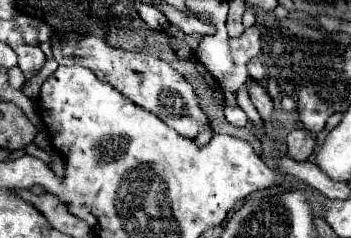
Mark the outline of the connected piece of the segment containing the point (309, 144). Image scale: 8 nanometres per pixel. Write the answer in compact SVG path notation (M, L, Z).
M292 130L286 138L286 146L288 146L288 156L296 162L302 162L308 160L308 156L314 152L316 140L306 130Z

